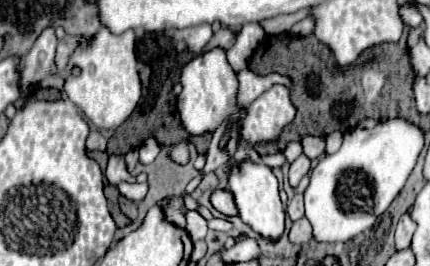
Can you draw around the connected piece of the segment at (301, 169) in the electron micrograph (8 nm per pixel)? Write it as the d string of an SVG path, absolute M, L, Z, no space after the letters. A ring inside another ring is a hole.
M299 155L299 157L291 163L291 167L289 167L289 185L291 185L293 189L297 189L301 177L307 175L309 169L311 169L309 157L307 157L307 155Z

